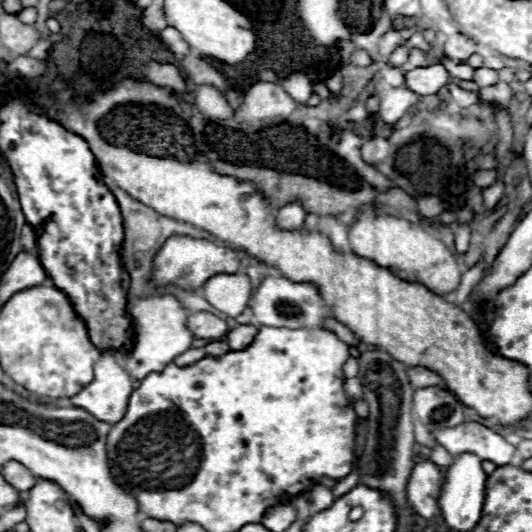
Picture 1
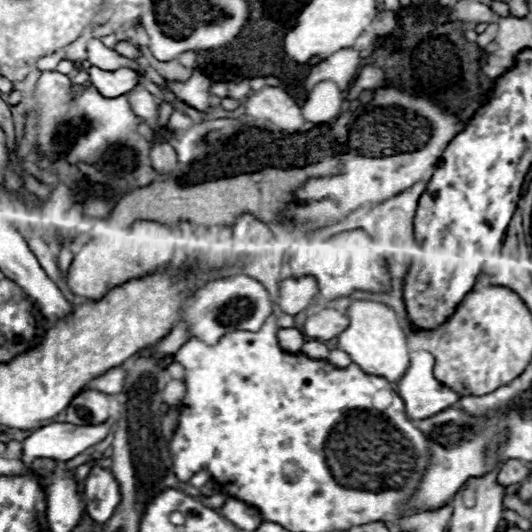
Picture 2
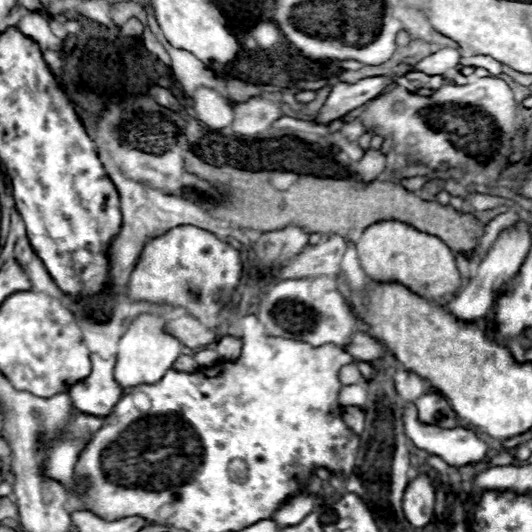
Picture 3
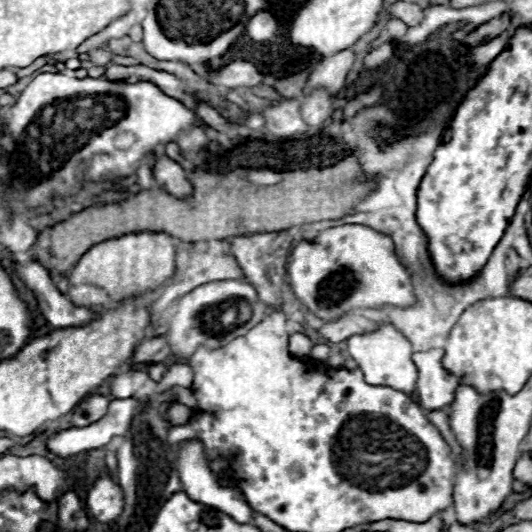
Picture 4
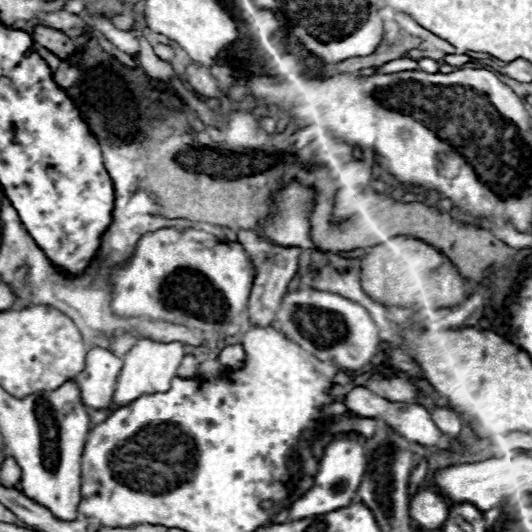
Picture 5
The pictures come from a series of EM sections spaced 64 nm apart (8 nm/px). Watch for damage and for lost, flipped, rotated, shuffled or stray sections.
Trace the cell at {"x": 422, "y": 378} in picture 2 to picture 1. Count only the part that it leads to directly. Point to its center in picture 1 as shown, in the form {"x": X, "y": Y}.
{"x": 106, "y": 398}

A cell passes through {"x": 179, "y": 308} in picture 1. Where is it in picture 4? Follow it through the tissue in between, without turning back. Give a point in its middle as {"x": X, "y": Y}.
{"x": 384, "y": 356}

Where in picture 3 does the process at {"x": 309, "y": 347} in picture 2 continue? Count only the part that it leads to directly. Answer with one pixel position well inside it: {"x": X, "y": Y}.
{"x": 206, "y": 358}

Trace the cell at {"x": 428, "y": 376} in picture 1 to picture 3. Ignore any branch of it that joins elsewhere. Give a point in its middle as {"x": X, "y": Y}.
{"x": 409, "y": 386}

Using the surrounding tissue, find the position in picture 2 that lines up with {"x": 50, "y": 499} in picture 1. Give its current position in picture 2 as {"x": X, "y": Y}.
{"x": 477, "y": 499}

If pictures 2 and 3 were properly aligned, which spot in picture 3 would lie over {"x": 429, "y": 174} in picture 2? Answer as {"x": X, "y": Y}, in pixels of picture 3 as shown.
{"x": 108, "y": 172}

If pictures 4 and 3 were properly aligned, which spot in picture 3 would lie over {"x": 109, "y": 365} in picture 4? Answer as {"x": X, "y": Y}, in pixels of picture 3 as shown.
{"x": 420, "y": 366}

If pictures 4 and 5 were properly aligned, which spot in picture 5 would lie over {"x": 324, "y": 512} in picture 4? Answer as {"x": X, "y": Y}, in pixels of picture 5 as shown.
{"x": 210, "y": 517}

